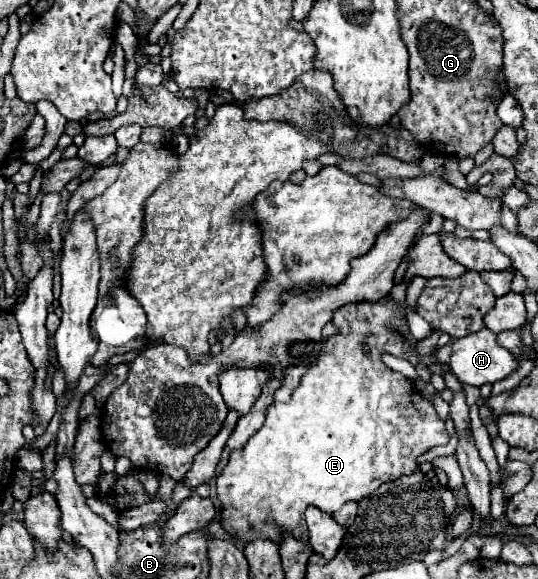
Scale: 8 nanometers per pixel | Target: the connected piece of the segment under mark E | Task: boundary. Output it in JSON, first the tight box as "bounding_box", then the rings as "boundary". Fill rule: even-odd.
{"bounding_box":[216,297,450,547],"boundary":[[[384,297],[384,299],[376,301],[376,303],[354,303],[354,305],[340,307],[334,313],[334,325],[340,329],[340,335],[334,335],[328,341],[324,341],[322,353],[308,367],[308,371],[302,375],[300,385],[292,391],[290,401],[288,403],[272,403],[268,407],[268,411],[266,411],[266,421],[260,427],[260,431],[256,431],[256,435],[252,435],[252,439],[248,439],[248,443],[240,451],[232,451],[230,461],[226,463],[226,467],[222,469],[220,477],[216,479],[216,485],[218,485],[218,491],[216,493],[218,493],[218,503],[220,503],[220,523],[222,523],[222,527],[230,535],[236,537],[236,543],[238,545],[244,547],[246,543],[252,543],[254,539],[268,539],[268,541],[272,541],[272,543],[278,545],[284,539],[284,535],[290,535],[294,539],[300,539],[300,541],[306,541],[308,543],[308,531],[306,531],[306,521],[304,521],[304,511],[308,509],[308,505],[318,507],[324,513],[334,513],[344,503],[348,503],[348,501],[356,501],[358,503],[358,501],[366,499],[370,493],[374,493],[382,483],[394,481],[394,479],[398,479],[402,475],[410,475],[416,469],[418,455],[426,453],[434,445],[448,443],[450,435],[446,431],[444,421],[434,411],[432,403],[426,401],[420,393],[414,393],[412,391],[412,381],[410,379],[406,379],[404,375],[400,375],[396,371],[390,371],[382,363],[382,359],[380,359],[382,353],[390,353],[390,355],[396,355],[396,357],[404,357],[406,355],[404,337],[402,337],[402,333],[396,331],[402,321],[404,321],[404,309],[398,307],[392,301],[392,297]]]}

